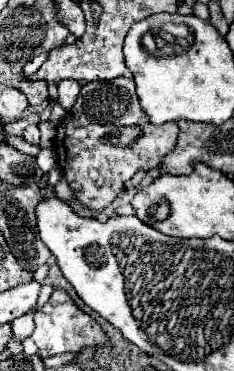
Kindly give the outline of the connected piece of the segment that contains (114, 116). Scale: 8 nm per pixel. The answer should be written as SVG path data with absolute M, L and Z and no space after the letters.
M115 78L81 86L75 106L57 126L53 150L73 196L85 208L103 210L117 198L123 184L131 180L135 172L149 172L161 164L163 156L175 148L177 132L179 128L175 122L163 126L151 124L147 114L139 108L135 82L131 78Z

